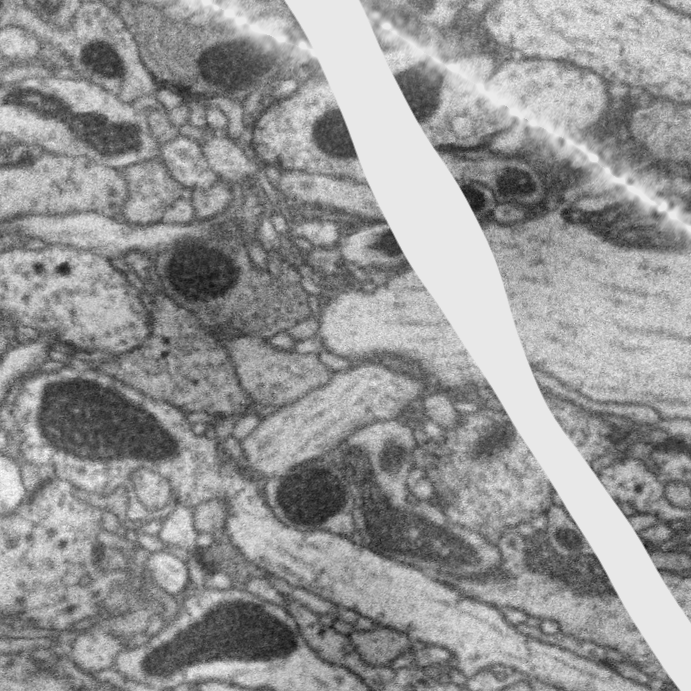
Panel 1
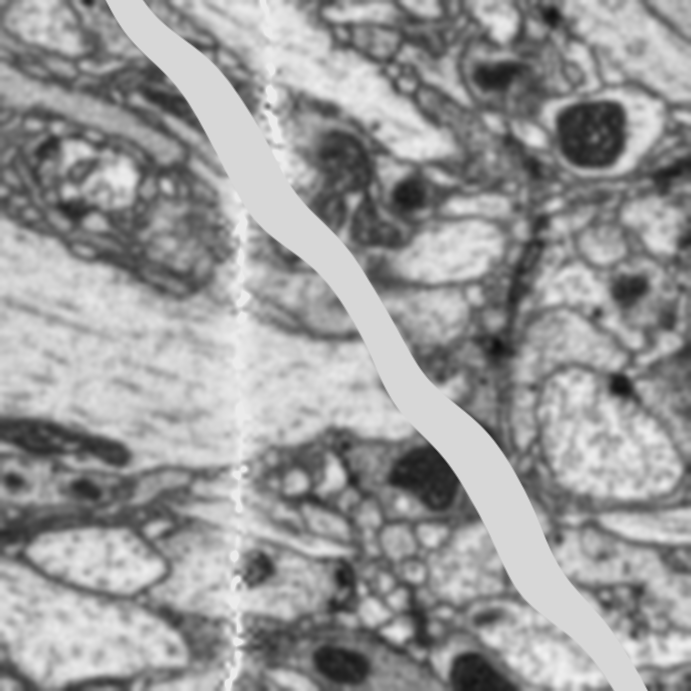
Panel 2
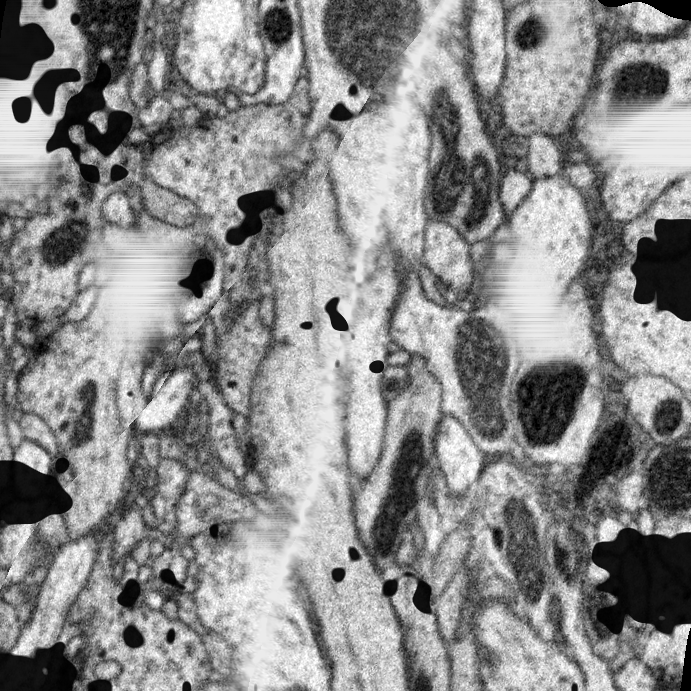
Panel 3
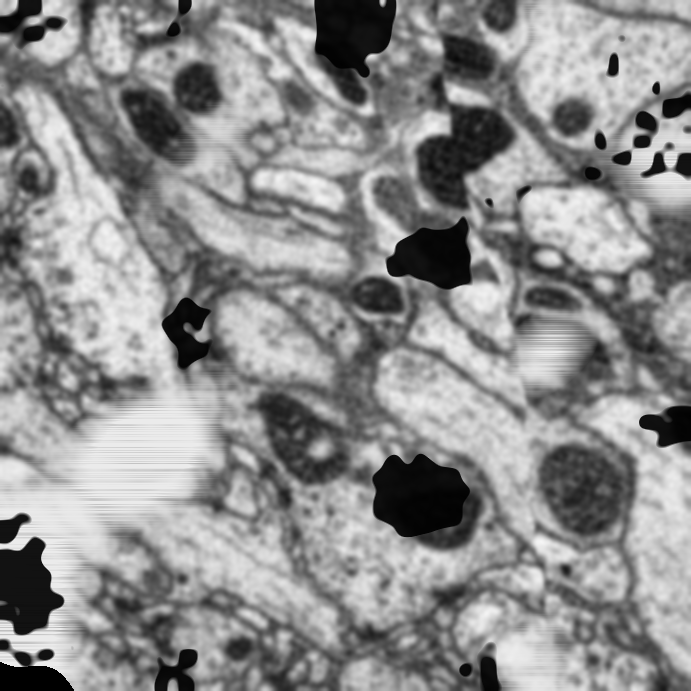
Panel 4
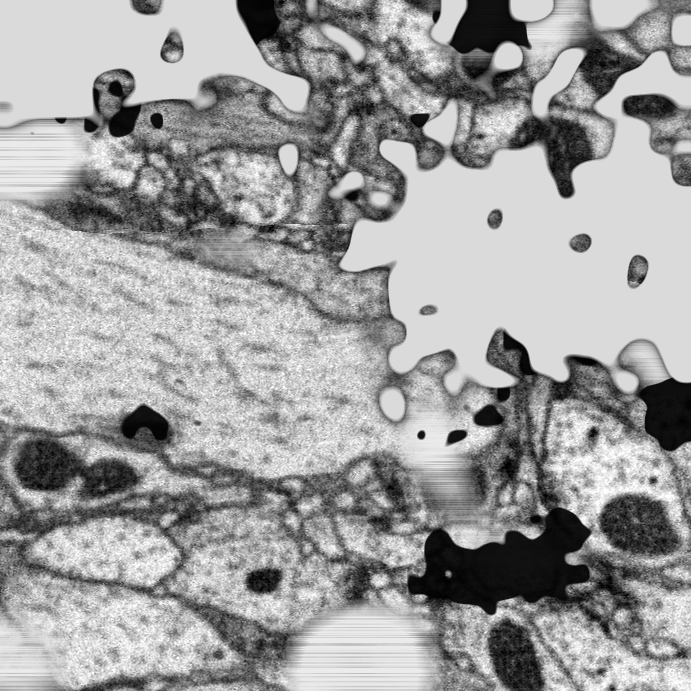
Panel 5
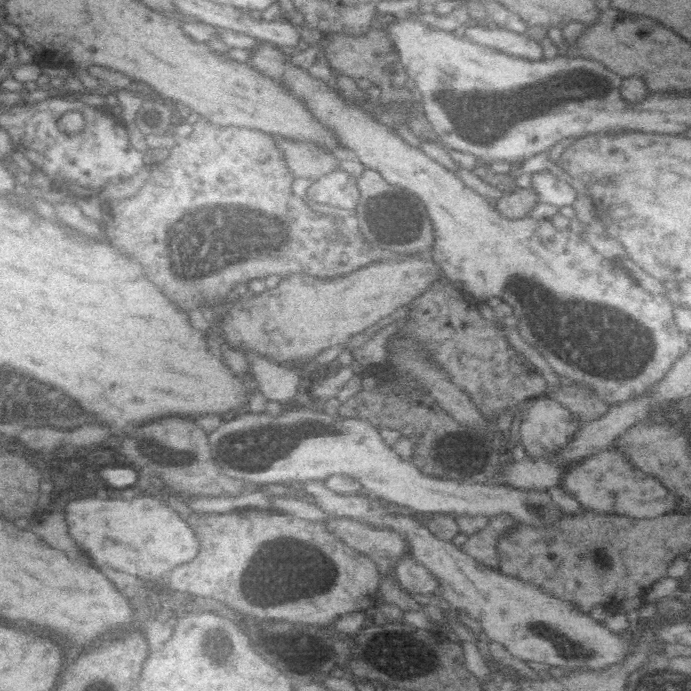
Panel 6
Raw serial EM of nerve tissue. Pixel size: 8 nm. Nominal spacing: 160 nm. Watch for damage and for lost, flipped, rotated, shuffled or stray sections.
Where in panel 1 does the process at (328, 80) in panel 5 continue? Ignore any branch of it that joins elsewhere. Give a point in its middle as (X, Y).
(379, 646)

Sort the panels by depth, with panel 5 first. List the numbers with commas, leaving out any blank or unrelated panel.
5, 2, 1, 6, 4, 3

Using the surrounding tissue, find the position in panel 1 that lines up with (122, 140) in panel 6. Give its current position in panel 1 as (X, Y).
(630, 497)

